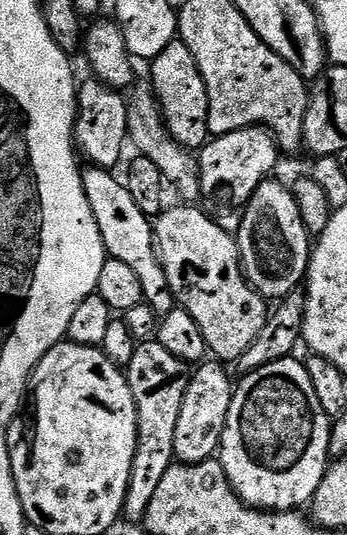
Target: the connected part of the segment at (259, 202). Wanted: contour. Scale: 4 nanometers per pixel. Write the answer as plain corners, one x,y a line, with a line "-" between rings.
265,179
257,186
257,190
253,190
253,194
242,209
243,217
239,220
239,232
237,231
239,262
243,265
243,274
252,288
271,302
282,300
304,283
313,247
313,237
307,231
305,222
301,222
301,210
297,210
295,195
286,183
283,185
281,181
275,179

